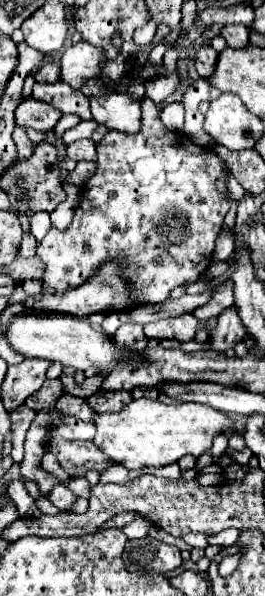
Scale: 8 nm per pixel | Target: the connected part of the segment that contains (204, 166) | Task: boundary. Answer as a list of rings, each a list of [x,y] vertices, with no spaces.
[[[146,99],[142,105],[144,121],[136,135],[108,131],[96,145],[98,169],[88,183],[82,187],[80,205],[74,211],[74,219],[66,231],[50,229],[42,241],[36,243],[36,255],[46,265],[46,277],[42,293],[66,293],[68,289],[80,287],[84,281],[94,277],[100,265],[114,261],[120,263],[120,277],[124,277],[132,305],[160,305],[180,285],[196,283],[212,261],[214,241],[222,231],[224,215],[230,209],[230,201],[216,189],[216,181],[226,173],[224,161],[210,147],[192,143],[182,133],[168,131],[158,113],[156,105]]]

